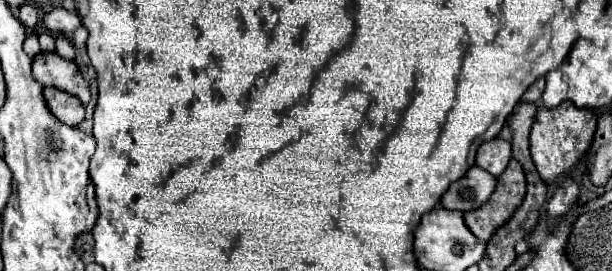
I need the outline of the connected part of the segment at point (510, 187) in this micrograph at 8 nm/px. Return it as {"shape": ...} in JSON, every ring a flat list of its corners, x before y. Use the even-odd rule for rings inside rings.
{"shape":[[510,159,504,173,496,179,498,183,490,199,482,203,482,207,464,213,466,227,482,241,488,241,490,235,512,217,526,195,524,171,516,159]]}

